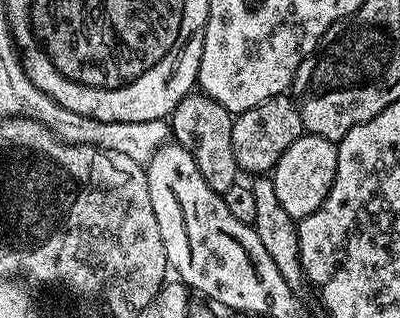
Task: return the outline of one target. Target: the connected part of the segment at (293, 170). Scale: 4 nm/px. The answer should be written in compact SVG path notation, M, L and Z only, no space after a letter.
M304 134L297 138L297 142L293 142L293 146L289 146L289 150L285 150L285 154L281 154L275 164L273 179L277 198L297 222L316 212L325 202L335 182L338 153L336 141Z

